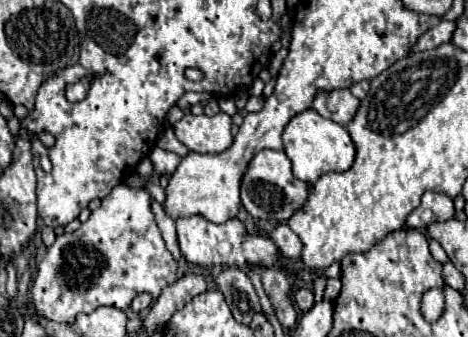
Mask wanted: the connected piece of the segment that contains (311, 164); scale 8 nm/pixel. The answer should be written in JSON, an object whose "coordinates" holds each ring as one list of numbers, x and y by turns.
{"coordinates":[[305,109,287,123,283,131,283,147,293,165,293,175,305,183,315,183,329,171,347,171,355,161,355,145,347,129,321,117,315,109]]}

